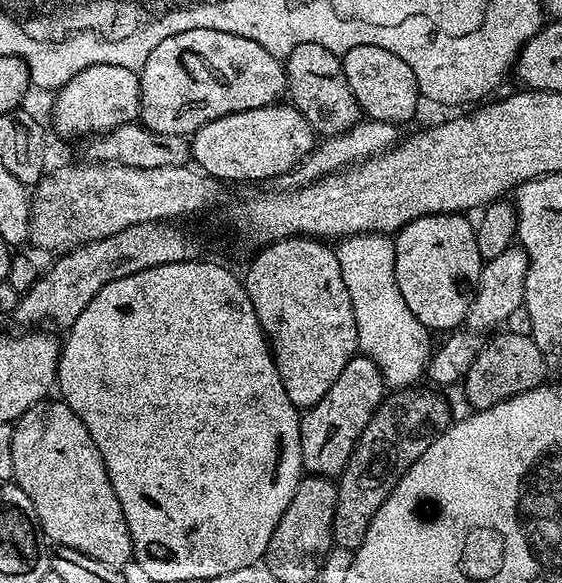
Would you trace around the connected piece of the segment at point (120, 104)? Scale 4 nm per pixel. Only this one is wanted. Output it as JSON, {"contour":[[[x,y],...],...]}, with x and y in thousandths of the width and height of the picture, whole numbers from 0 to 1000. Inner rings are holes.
{"contour":[[[176,108],[141,122],[117,142],[100,154],[94,173],[94,214],[109,235],[151,235],[194,228],[215,214],[228,214],[246,199],[251,184],[251,134],[242,123],[226,115],[205,115],[198,108]]]}

